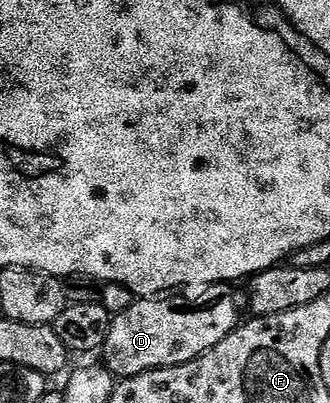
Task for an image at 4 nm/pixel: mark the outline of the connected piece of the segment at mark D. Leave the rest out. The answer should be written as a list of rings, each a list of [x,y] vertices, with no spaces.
[[[229,284],[206,285],[197,302],[189,298],[173,298],[177,296],[138,297],[131,308],[112,315],[113,323],[103,347],[104,365],[122,379],[195,360],[241,325],[243,302],[237,299],[233,289]]]

